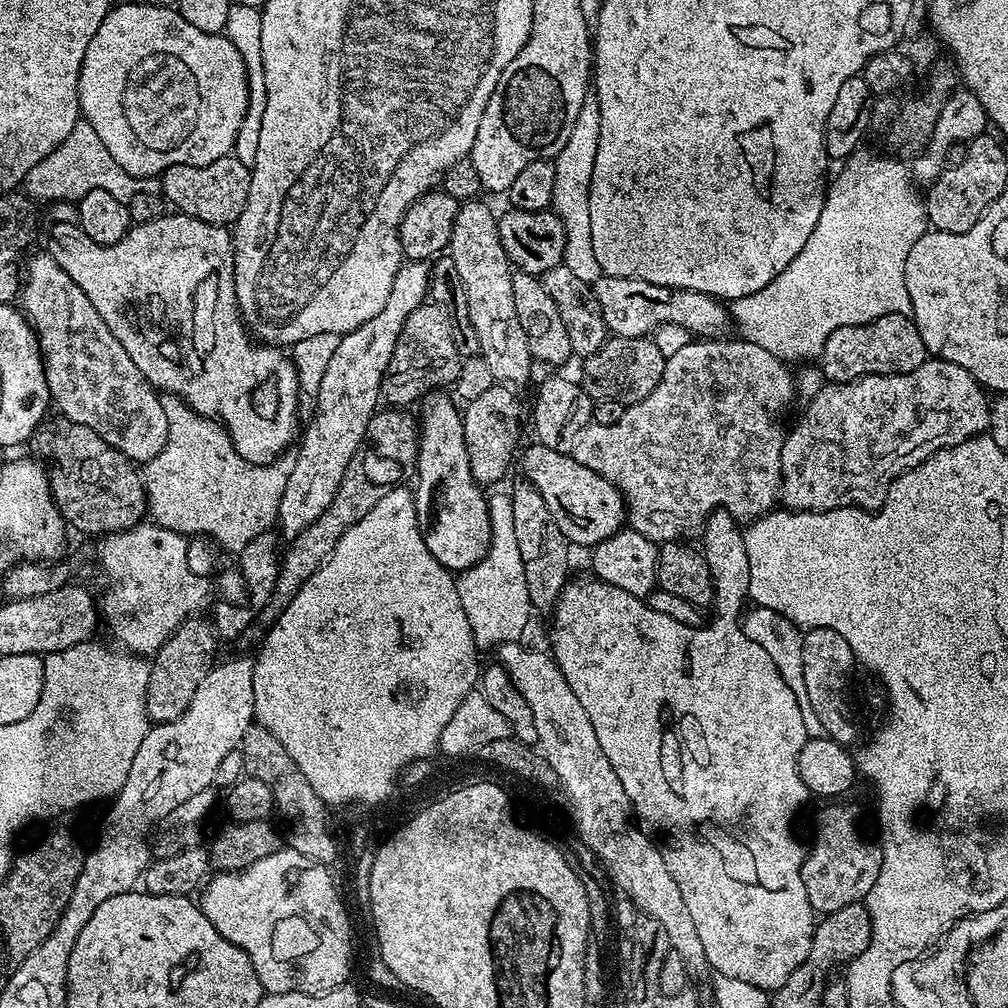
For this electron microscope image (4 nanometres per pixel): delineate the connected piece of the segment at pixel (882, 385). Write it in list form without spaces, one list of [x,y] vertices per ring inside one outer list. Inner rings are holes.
[[[929,358],[924,361],[922,366],[918,366],[918,370],[907,372],[906,374],[894,374],[893,376],[860,376],[856,380],[851,380],[845,384],[825,383],[822,390],[818,390],[818,394],[814,394],[812,400],[807,401],[804,413],[800,416],[800,421],[793,428],[787,429],[784,437],[784,445],[782,446],[782,478],[780,479],[780,494],[782,504],[785,509],[795,510],[798,512],[825,512],[826,510],[834,510],[835,508],[855,508],[860,510],[860,502],[852,500],[854,496],[858,498],[858,490],[854,494],[854,486],[860,484],[864,486],[866,480],[876,480],[880,474],[886,476],[888,470],[888,454],[892,454],[894,450],[902,448],[900,444],[906,440],[912,442],[912,438],[916,440],[914,444],[914,454],[918,462],[918,450],[922,450],[926,446],[926,458],[930,458],[938,450],[949,448],[952,444],[960,444],[963,440],[969,440],[972,436],[978,436],[988,431],[988,408],[989,397],[986,395],[985,389],[981,388],[980,383],[973,378],[972,373],[962,370],[962,366],[958,366],[954,362],[946,362],[945,360],[937,360]]]

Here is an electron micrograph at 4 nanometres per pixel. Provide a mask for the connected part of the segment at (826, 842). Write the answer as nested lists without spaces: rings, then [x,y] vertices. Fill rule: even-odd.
[[[844,802],[825,803],[828,805],[817,814],[816,829],[812,832],[812,844],[810,840],[802,866],[802,886],[806,886],[806,898],[810,898],[810,906],[816,914],[827,914],[834,910],[842,910],[842,906],[861,903],[867,897],[870,886],[874,886],[878,870],[882,870],[879,839],[864,829],[864,824],[854,809],[840,803]]]

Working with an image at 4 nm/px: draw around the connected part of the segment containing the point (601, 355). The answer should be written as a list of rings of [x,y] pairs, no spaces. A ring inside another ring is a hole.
[[[613,335],[594,354],[583,357],[584,380],[582,379],[582,387],[593,402],[609,400],[610,402],[622,402],[625,406],[637,404],[642,402],[642,398],[646,398],[646,394],[650,394],[654,390],[654,386],[658,386],[658,382],[662,379],[664,362],[662,351],[658,350],[658,346],[655,345],[652,338]]]

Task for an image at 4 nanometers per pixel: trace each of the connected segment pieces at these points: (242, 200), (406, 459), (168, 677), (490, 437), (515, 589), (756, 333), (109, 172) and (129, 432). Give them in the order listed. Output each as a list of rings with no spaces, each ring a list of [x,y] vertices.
[[[229,154],[210,162],[206,166],[170,166],[159,177],[159,187],[162,195],[173,209],[179,210],[185,216],[193,216],[207,224],[221,226],[235,225],[237,218],[246,206],[246,198],[250,194],[249,165],[238,162],[235,154]]]
[[[408,410],[377,411],[366,426],[364,441],[360,449],[350,458],[350,466],[346,466],[346,474],[342,474],[342,482],[338,486],[339,496],[364,496],[364,504],[356,508],[356,512],[370,514],[378,502],[382,502],[385,491],[411,481],[416,474],[416,459],[420,449],[420,430],[418,420]]]
[[[189,618],[182,621],[178,630],[151,657],[150,682],[148,683],[148,701],[146,710],[152,724],[174,722],[190,706],[190,698],[194,698],[194,690],[206,678],[212,669],[218,645],[216,629],[204,618]]]
[[[499,382],[492,385],[486,394],[467,401],[463,409],[464,437],[466,450],[470,454],[472,477],[481,485],[487,486],[491,480],[500,480],[512,464],[516,452],[516,439],[520,436],[520,400],[511,387]]]
[[[507,491],[491,493],[488,496],[488,513],[492,537],[488,553],[473,568],[459,573],[456,581],[458,598],[462,598],[462,610],[470,622],[477,649],[484,650],[493,644],[499,646],[521,639],[528,628],[528,619],[534,616],[534,609],[526,590],[526,574],[518,554],[518,541],[514,535],[514,506]]]
[[[887,154],[856,159],[849,159],[836,180],[834,176],[829,183],[822,214],[818,214],[818,226],[814,226],[814,234],[810,234],[808,244],[798,250],[794,262],[790,262],[774,282],[762,286],[762,290],[730,304],[735,331],[740,331],[737,333],[743,339],[754,342],[754,346],[770,350],[770,354],[792,366],[815,361],[826,346],[826,338],[842,326],[858,326],[886,314],[908,314],[912,310],[906,290],[906,254],[910,254],[914,242],[926,231],[921,193],[916,193],[917,185],[899,159]]]
[[[81,118],[74,126],[74,130],[70,130],[66,142],[62,142],[62,146],[58,146],[46,159],[38,162],[34,170],[30,170],[22,188],[37,202],[43,200],[79,202],[86,194],[90,194],[90,190],[107,190],[110,194],[114,194],[114,198],[126,202],[134,198],[134,194],[142,191],[142,184],[137,177],[126,174],[126,170],[122,170],[122,166],[118,166],[114,158],[110,158],[110,150],[106,150],[94,126],[90,126]]]
[[[36,256],[29,262],[28,269],[23,269],[18,304],[40,340],[48,394],[51,403],[60,407],[59,415],[73,424],[94,430],[94,434],[101,436],[114,450],[126,454],[130,461],[147,462],[162,451],[167,444],[168,430],[161,397],[142,370],[134,366],[130,354],[122,350],[122,342],[110,334],[110,326],[106,326],[102,314],[94,310],[90,298],[82,294],[78,282],[74,282],[52,256]]]

